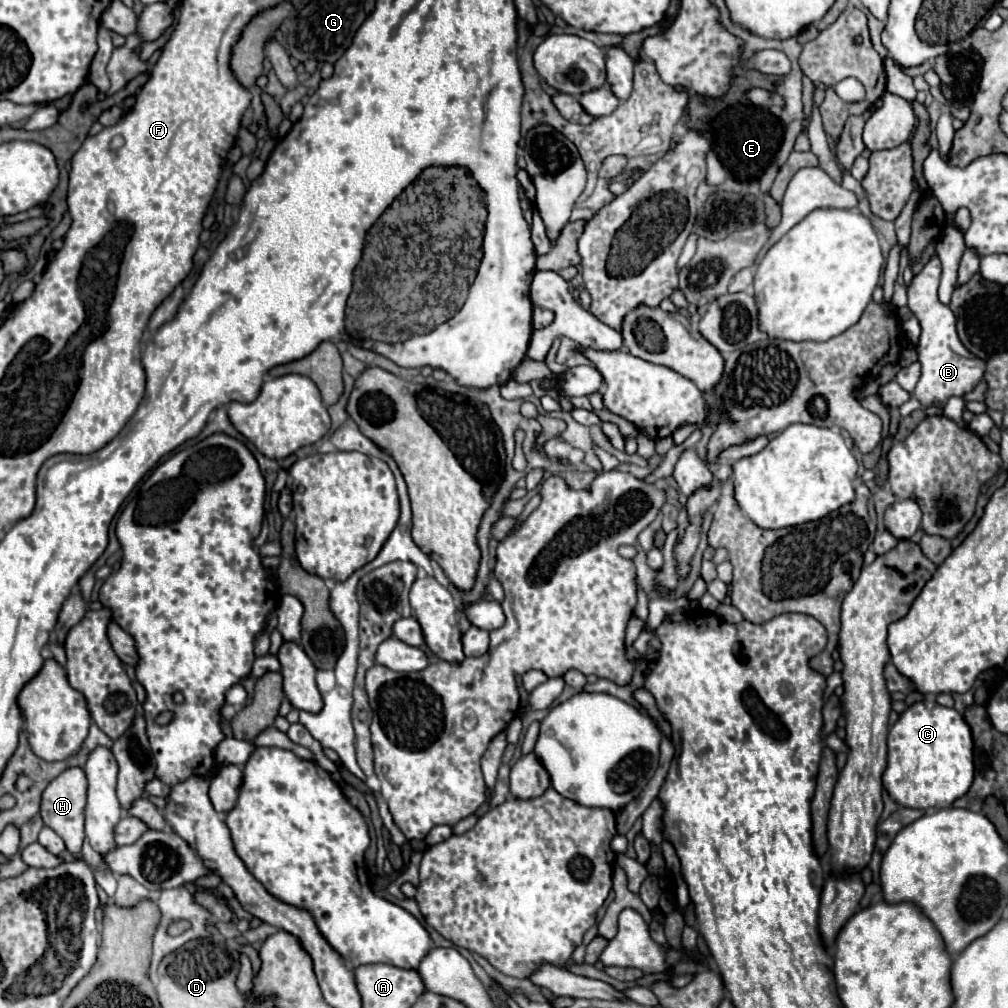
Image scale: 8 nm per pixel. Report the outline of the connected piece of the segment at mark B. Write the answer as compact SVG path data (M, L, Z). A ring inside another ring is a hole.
M932 257L928 265L912 279L908 287L908 307L914 313L914 317L920 323L920 341L916 345L918 361L922 365L922 375L916 385L914 397L920 401L920 405L926 407L944 407L950 397L964 397L966 393L974 391L980 379L984 377L986 363L972 355L956 333L956 317L950 311L948 305L940 303L938 299L938 283L940 283L940 263L938 257Z

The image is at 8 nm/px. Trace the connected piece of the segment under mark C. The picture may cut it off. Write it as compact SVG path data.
M918 701L908 707L888 733L888 767L884 771L884 789L902 807L910 809L944 809L962 797L974 779L974 755L970 743L970 727L956 709L938 705L936 701Z

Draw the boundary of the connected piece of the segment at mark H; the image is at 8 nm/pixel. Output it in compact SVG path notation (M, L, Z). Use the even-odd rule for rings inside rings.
M72 767L58 775L44 791L42 795L42 809L40 815L44 823L56 831L64 843L66 849L76 857L82 859L82 843L84 843L84 805L86 805L86 775L80 767Z

